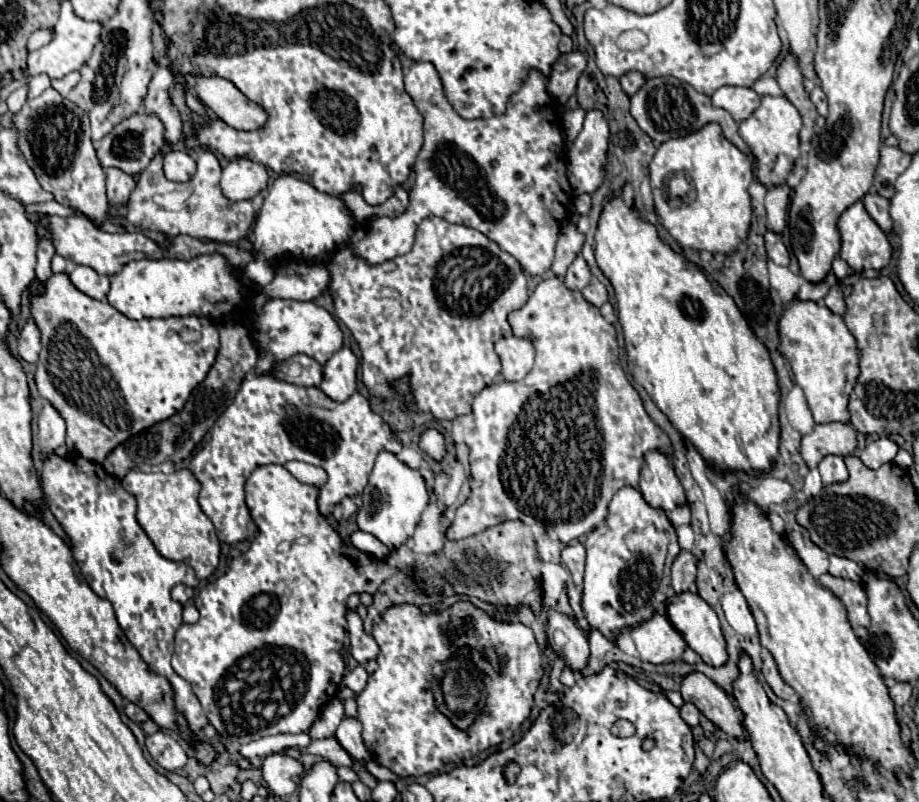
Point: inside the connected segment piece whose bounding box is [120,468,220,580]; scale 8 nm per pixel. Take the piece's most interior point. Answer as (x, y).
(168, 511)

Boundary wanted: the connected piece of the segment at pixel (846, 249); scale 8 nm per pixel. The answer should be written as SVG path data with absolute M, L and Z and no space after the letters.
M860 200L842 212L838 218L838 232L842 238L838 256L854 270L880 270L890 262L892 246Z

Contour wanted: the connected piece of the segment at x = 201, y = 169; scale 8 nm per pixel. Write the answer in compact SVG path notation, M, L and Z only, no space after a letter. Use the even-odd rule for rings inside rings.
M200 152L200 162L196 168L196 174L184 182L170 182L166 180L163 172L164 155L161 153L154 156L154 160L148 164L148 168L138 176L136 188L130 194L130 224L136 228L160 232L160 234L188 234L192 238L200 240L214 240L214 242L238 242L248 236L250 226L256 218L254 206L250 200L242 202L232 202L228 200L220 188L220 178L222 168L218 164L218 158L212 152ZM190 190L190 196L186 198L186 206L182 210L166 210L156 202L156 196L160 194L170 194L170 192L182 192Z

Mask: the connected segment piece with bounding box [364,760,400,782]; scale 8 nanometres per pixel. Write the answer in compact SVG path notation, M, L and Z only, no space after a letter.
M368 760L364 766L376 780L392 780L392 782L400 780L400 776L394 776L394 772L390 772L388 768L382 768L380 764L374 764L374 760Z

